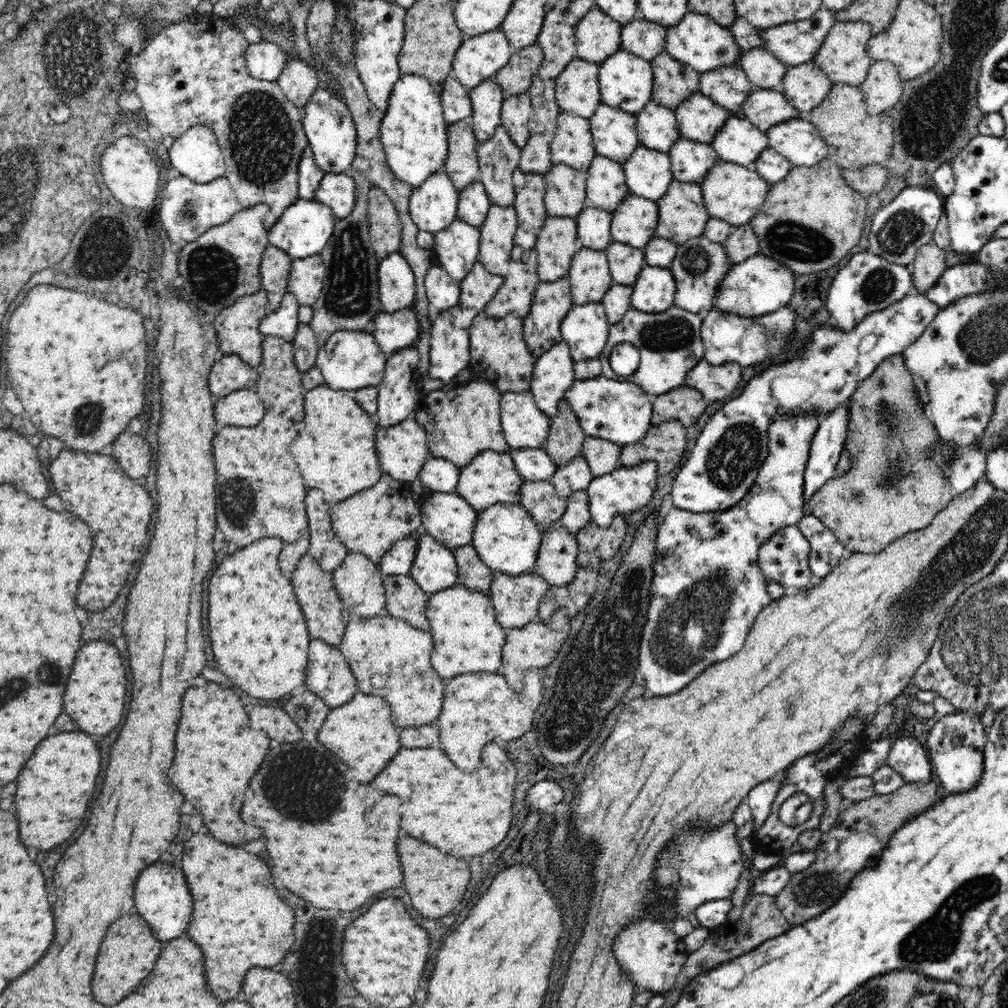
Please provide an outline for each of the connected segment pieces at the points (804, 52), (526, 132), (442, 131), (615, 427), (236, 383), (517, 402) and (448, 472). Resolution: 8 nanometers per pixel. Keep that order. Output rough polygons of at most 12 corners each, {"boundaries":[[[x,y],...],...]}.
{"boundaries":[[[811,19],[760,30],[762,48],[788,67],[816,56],[836,23]],[[527,94],[502,105],[501,125],[520,148],[531,137]],[[401,77],[379,137],[416,188],[443,172],[449,124],[426,78]],[[630,380],[574,381],[565,399],[587,436],[640,442],[653,397]],[[219,355],[208,379],[212,394],[254,389],[259,369]],[[531,391],[501,396],[514,452],[544,448],[552,424]],[[431,457],[420,471],[429,493],[453,494],[461,467]]]}

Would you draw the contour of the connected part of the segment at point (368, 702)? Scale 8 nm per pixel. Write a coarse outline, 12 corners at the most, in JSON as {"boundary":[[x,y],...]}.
{"boundary":[[360,692],[318,741],[372,782],[402,748],[390,706]]}

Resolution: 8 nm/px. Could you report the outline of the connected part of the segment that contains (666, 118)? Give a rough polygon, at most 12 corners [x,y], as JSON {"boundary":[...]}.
{"boundary":[[651,100],[635,117],[639,141],[669,153],[682,138],[674,109]]}

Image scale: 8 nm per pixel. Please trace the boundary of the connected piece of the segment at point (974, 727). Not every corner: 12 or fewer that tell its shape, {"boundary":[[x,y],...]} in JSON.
{"boundary":[[941,716],[927,752],[946,794],[975,789],[988,741],[982,721]]}

